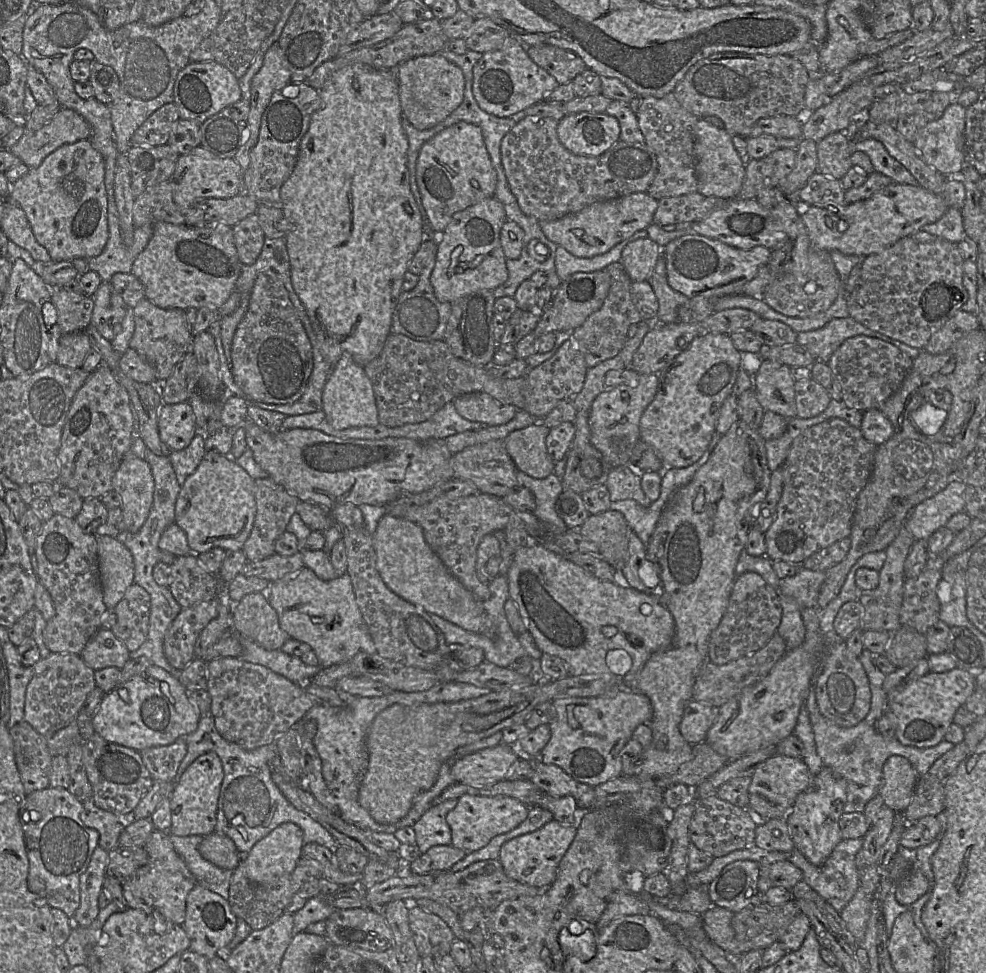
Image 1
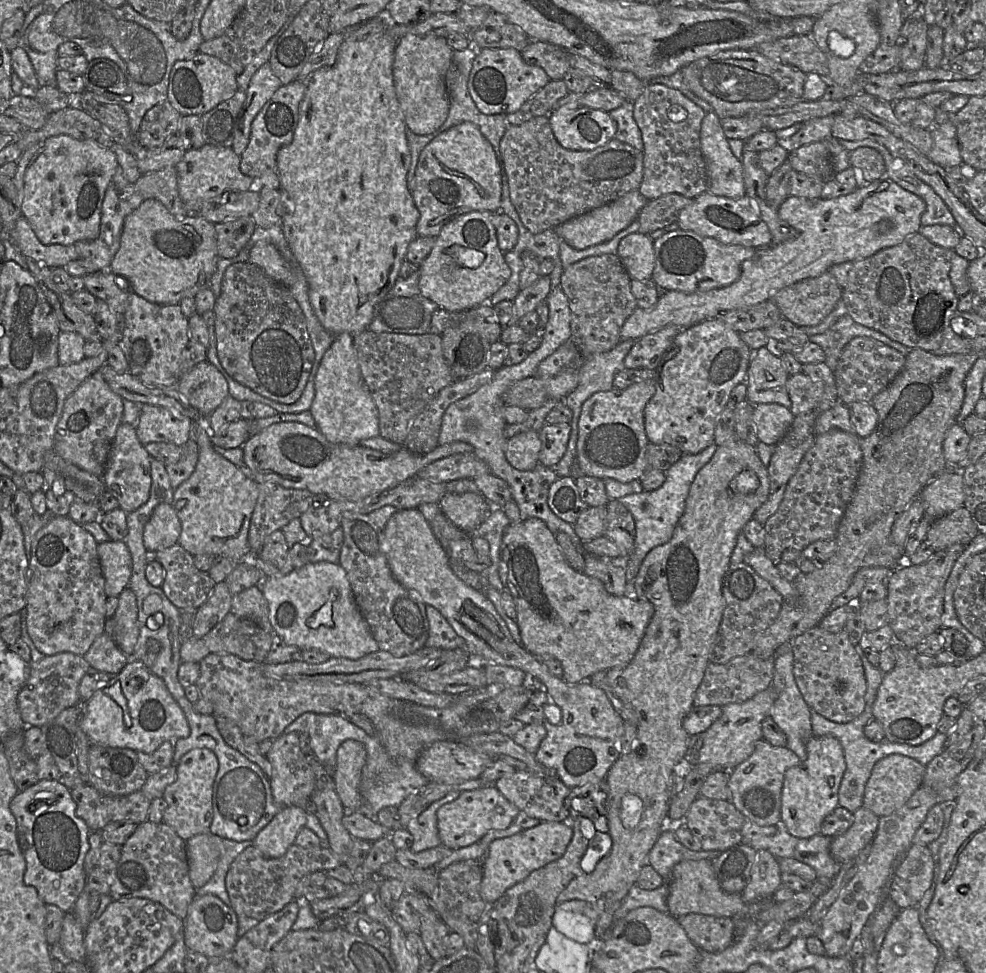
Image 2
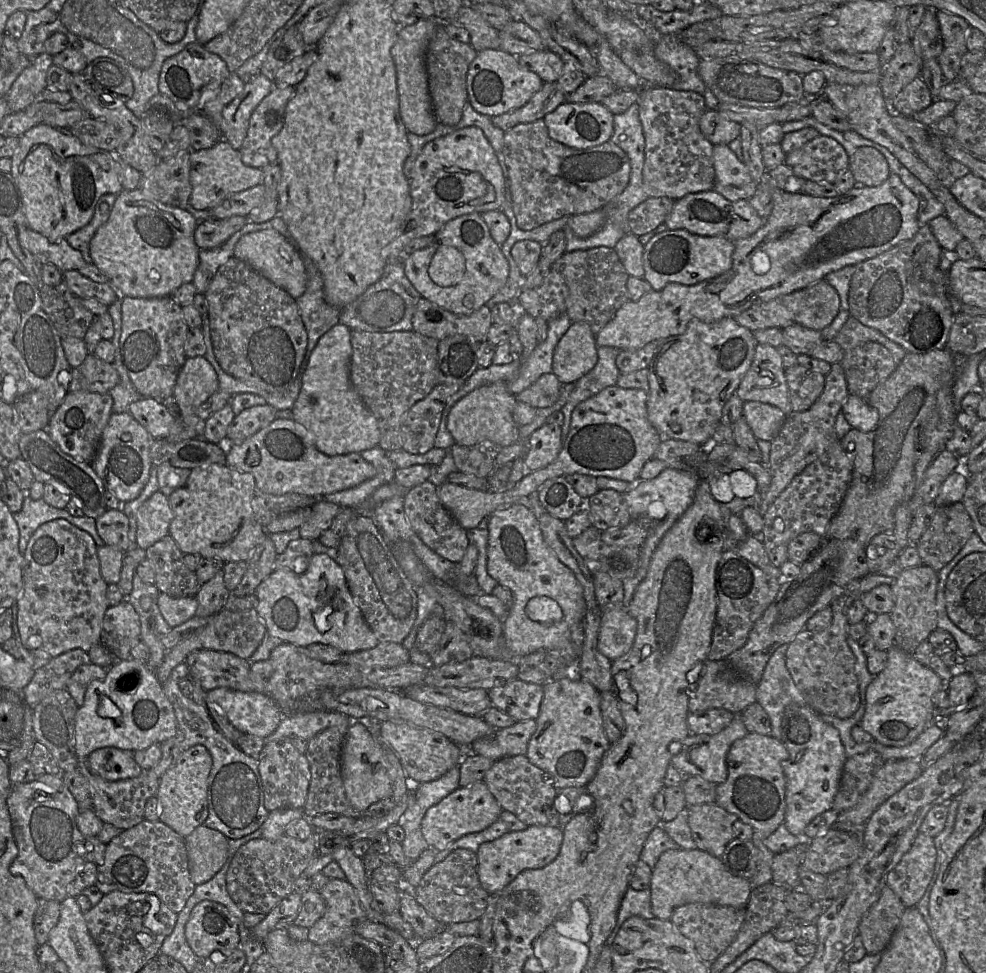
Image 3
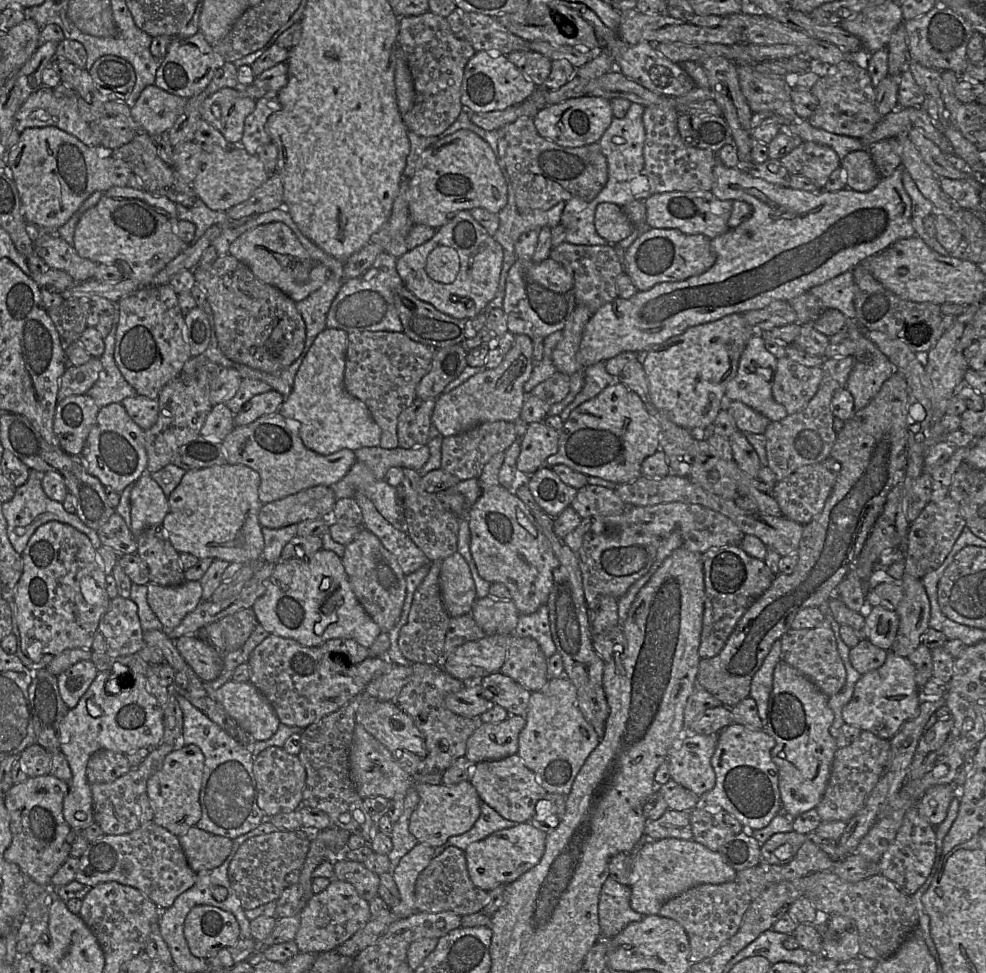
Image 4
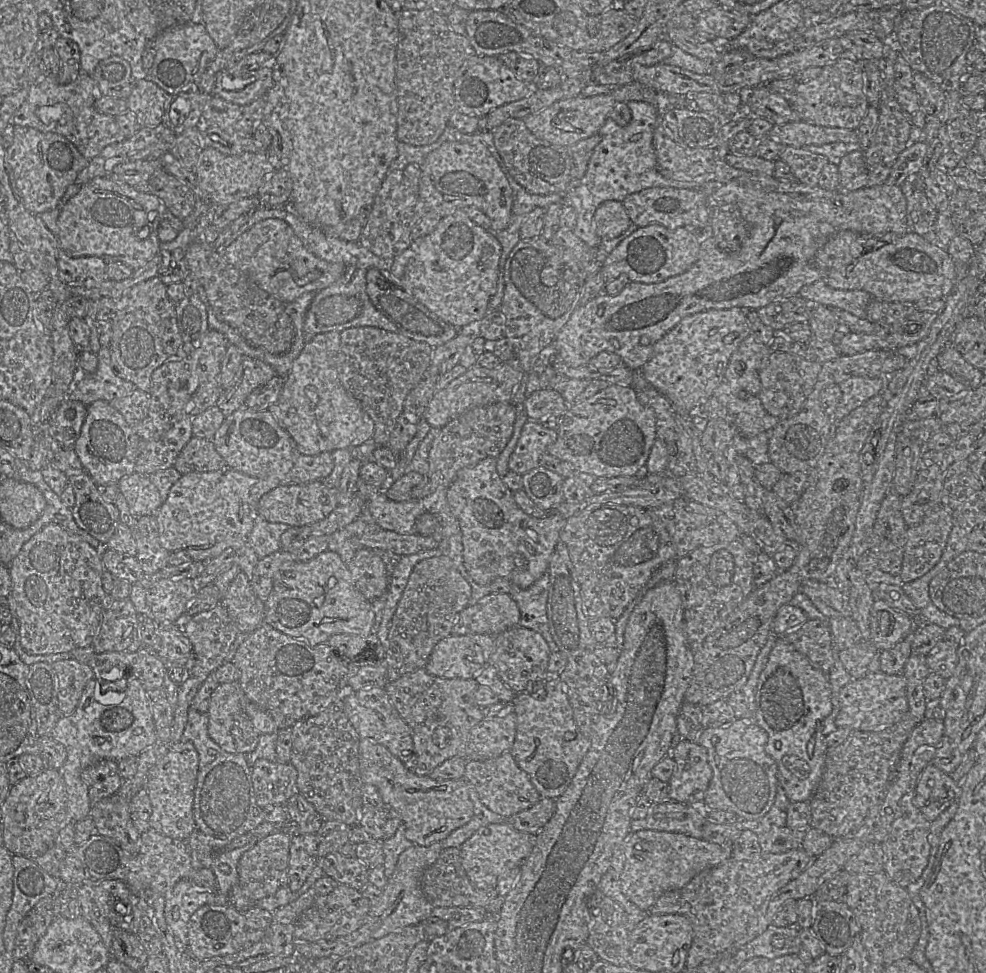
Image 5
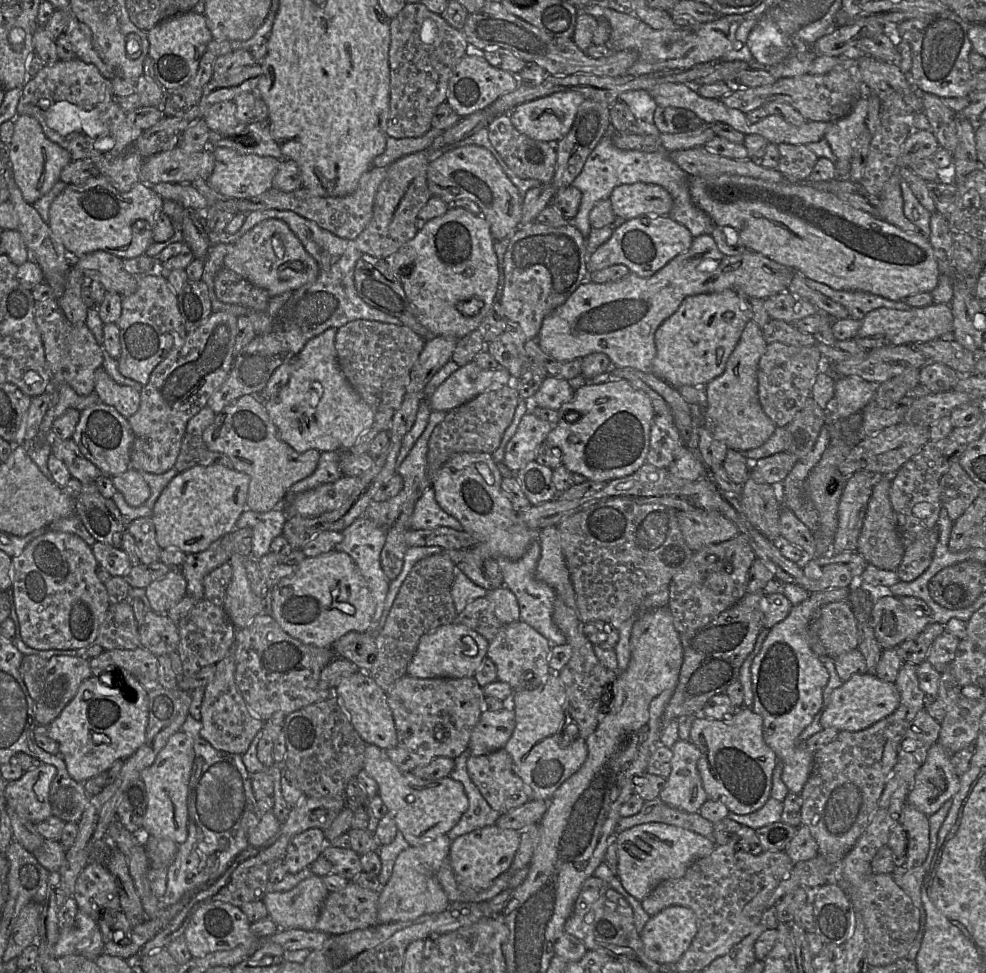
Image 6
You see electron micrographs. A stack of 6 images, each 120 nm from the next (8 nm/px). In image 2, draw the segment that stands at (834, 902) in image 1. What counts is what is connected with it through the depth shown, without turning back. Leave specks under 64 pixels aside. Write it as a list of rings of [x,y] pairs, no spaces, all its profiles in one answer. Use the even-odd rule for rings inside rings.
[[[818,834],[799,839],[794,849],[793,858],[812,867],[821,883],[831,883],[841,869],[841,865],[830,854],[832,838]]]

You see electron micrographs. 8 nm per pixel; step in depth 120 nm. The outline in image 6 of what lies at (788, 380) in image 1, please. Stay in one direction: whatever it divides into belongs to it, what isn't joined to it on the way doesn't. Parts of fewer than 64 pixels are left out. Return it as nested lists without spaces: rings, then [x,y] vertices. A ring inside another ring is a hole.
[[[750,320],[745,325],[737,345],[727,359],[723,373],[704,387],[707,395],[707,405],[704,408],[701,426],[710,431],[714,438],[724,442],[728,449],[745,452],[758,448],[771,437],[777,427],[763,411],[757,392],[757,365],[767,345],[762,335],[762,329]]]

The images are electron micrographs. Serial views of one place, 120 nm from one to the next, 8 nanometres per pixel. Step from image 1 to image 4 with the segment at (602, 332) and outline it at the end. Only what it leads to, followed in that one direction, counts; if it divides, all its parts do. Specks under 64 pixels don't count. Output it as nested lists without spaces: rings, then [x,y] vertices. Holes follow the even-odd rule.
[[[564,241],[553,247],[550,257],[563,265],[571,274],[577,304],[587,306],[592,313],[618,297],[617,278],[624,273],[624,266],[615,246],[578,245]]]

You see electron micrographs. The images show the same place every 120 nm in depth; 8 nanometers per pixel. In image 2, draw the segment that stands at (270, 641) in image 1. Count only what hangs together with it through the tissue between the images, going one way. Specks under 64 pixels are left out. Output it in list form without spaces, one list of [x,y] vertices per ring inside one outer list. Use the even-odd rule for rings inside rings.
[[[254,585],[232,596],[231,613],[248,618],[269,634],[275,634],[269,619],[268,603],[260,585]]]

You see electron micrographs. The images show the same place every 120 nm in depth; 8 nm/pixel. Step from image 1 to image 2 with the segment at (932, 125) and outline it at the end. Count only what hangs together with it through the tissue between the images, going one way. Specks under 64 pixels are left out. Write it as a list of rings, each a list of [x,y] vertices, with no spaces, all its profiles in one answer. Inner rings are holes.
[[[952,117],[945,123],[931,129],[933,146],[927,157],[945,169],[963,164],[957,130]]]

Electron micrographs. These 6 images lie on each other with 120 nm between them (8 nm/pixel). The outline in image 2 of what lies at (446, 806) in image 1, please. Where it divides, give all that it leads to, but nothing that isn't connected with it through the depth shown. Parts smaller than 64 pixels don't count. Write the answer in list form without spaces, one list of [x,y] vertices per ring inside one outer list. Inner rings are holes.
[[[451,791],[447,793],[443,798],[430,804],[419,816],[408,822],[405,829],[413,837],[410,851],[418,853],[441,845],[437,825],[437,811],[444,804],[455,800],[461,792]]]

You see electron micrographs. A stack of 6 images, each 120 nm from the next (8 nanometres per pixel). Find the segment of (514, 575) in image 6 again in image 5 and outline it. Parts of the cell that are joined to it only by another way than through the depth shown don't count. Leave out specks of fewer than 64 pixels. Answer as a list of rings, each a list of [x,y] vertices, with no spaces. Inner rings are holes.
[[[548,571],[535,583],[526,589],[521,589],[510,583],[511,598],[516,602],[520,611],[519,625],[539,633],[547,642],[550,653],[558,652],[548,627],[547,599],[549,573]]]

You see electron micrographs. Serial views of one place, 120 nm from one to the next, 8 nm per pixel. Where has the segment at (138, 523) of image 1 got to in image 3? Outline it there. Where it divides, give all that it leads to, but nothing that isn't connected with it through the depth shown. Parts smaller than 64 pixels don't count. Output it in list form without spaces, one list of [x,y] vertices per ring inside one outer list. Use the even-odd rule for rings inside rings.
[[[112,413],[103,430],[99,451],[91,463],[107,491],[124,504],[136,499],[147,484],[151,468],[150,446],[152,438],[134,417],[128,413]]]

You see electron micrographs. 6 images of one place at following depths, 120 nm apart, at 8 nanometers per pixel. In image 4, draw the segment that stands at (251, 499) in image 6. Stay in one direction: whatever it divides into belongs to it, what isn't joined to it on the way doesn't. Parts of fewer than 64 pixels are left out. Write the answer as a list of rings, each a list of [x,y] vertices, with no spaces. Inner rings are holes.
[[[279,413],[260,417],[245,426],[235,426],[221,444],[228,464],[244,465],[259,474],[259,500],[262,504],[313,486],[331,487],[339,482],[357,461],[355,452],[349,449],[326,456],[308,449],[298,434],[297,426]]]

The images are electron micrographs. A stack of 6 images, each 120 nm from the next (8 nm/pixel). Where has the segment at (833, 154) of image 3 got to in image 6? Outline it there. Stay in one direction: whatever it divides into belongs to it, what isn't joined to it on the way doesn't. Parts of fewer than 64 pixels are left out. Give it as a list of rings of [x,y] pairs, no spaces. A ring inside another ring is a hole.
[[[777,144],[779,171],[787,182],[807,182],[818,158],[805,145]]]

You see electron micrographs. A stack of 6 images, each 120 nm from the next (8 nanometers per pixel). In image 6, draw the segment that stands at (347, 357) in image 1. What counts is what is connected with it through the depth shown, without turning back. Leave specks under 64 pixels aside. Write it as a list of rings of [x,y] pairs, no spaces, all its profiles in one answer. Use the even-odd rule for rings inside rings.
[[[328,328],[320,335],[310,339],[292,361],[288,383],[279,390],[276,396],[264,401],[264,407],[278,431],[280,439],[298,453],[310,449],[319,452],[349,451],[374,423],[371,408],[353,389],[340,369],[335,349],[336,333],[337,328]]]

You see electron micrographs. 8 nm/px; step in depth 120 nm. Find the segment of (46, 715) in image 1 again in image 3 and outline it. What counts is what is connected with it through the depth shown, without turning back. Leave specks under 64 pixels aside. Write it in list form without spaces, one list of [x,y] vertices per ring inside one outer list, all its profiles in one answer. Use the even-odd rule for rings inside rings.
[[[73,649],[52,657],[44,666],[34,671],[30,682],[24,687],[25,700],[34,708],[45,696],[54,690],[66,690],[73,672],[90,658],[82,649]]]

